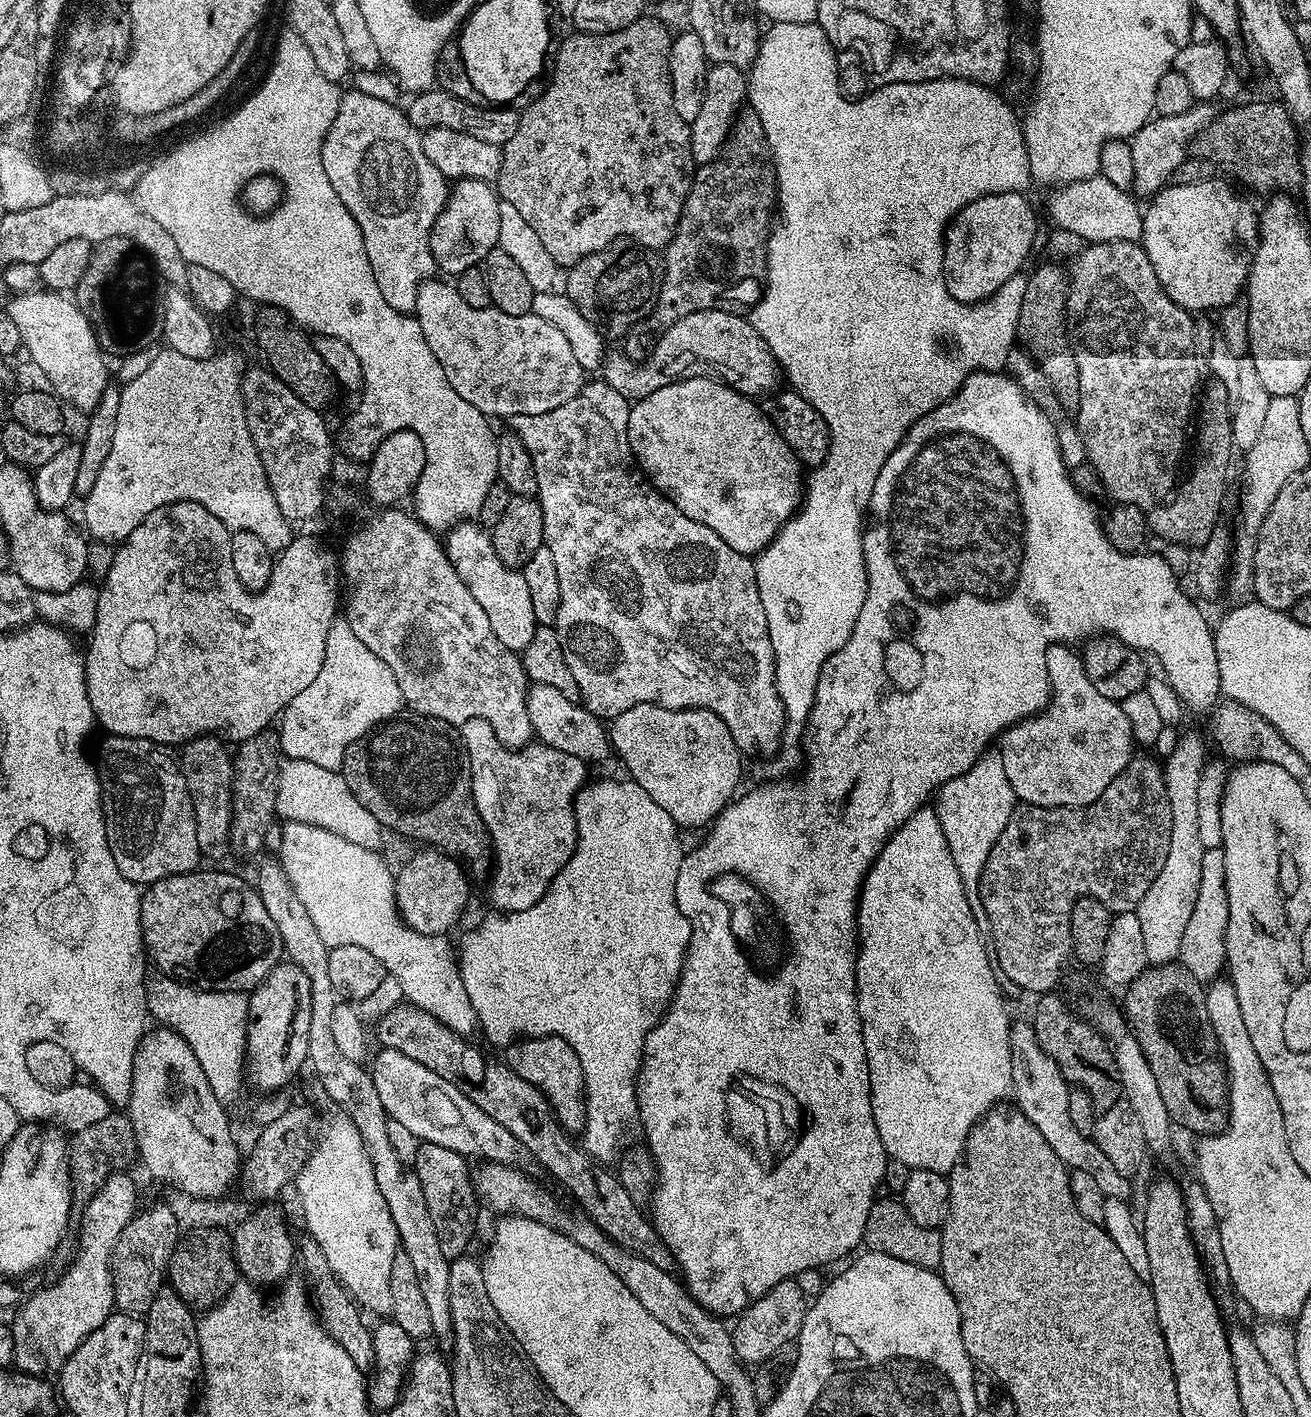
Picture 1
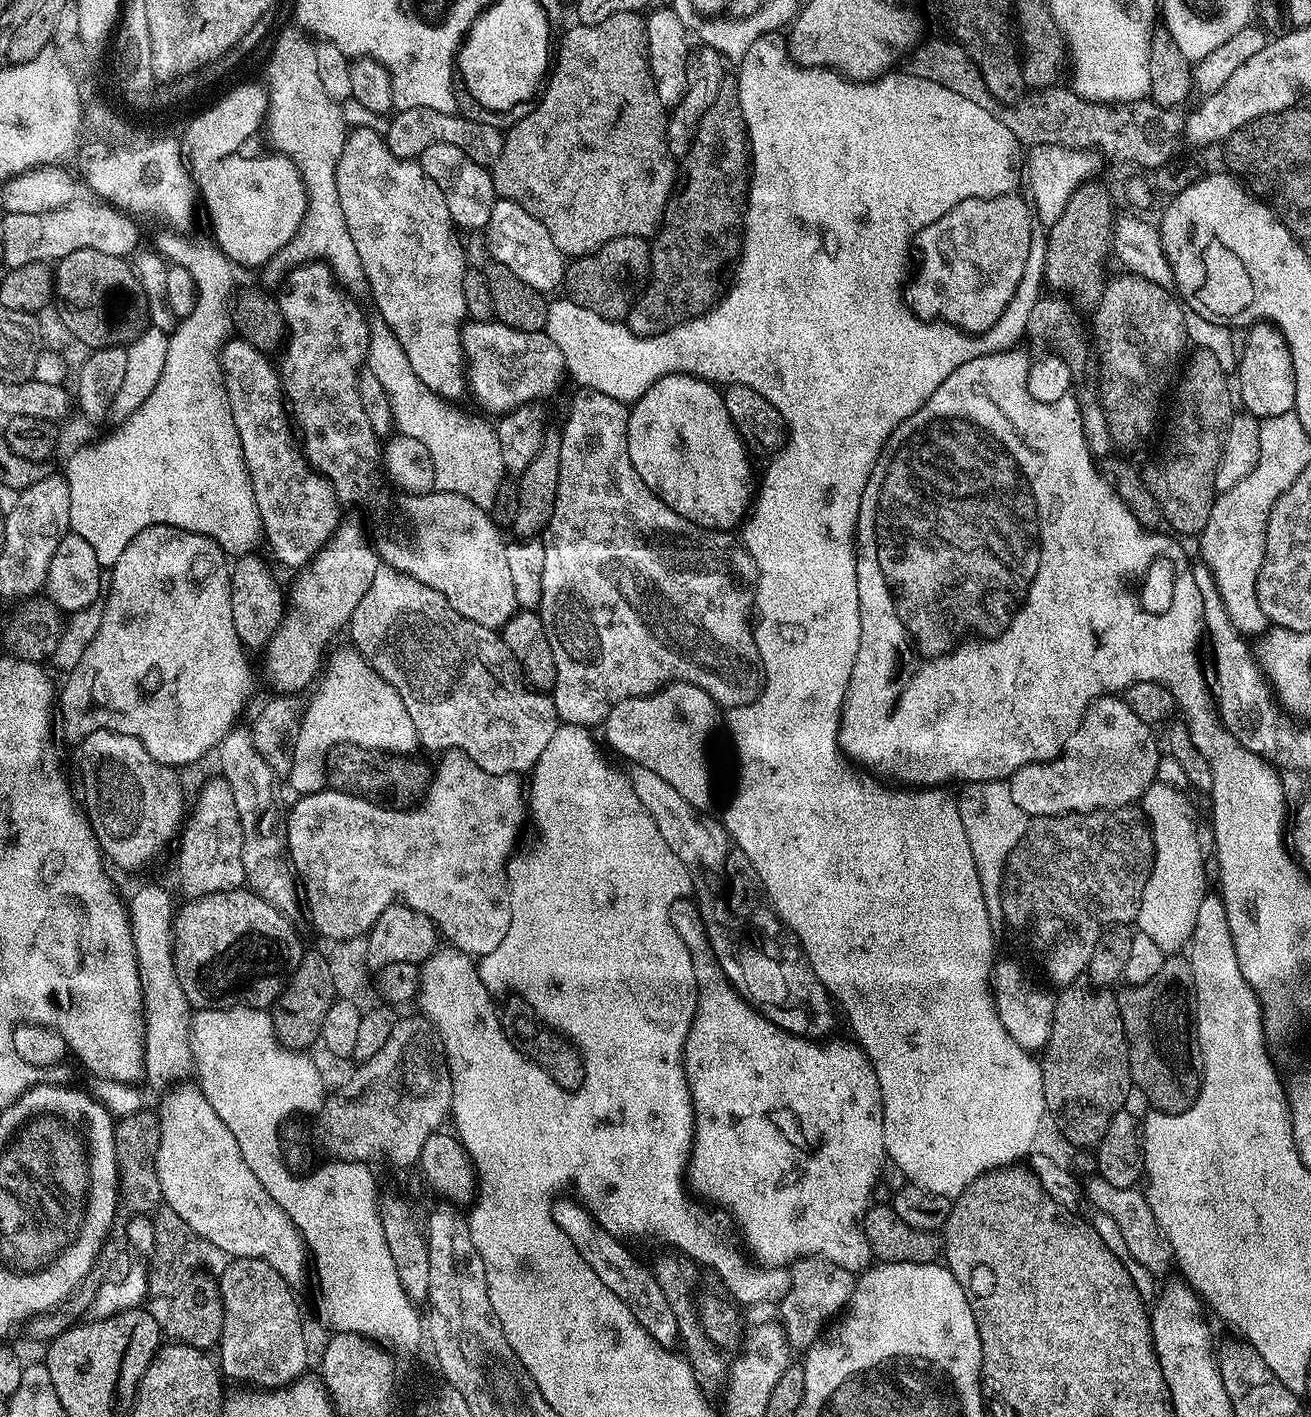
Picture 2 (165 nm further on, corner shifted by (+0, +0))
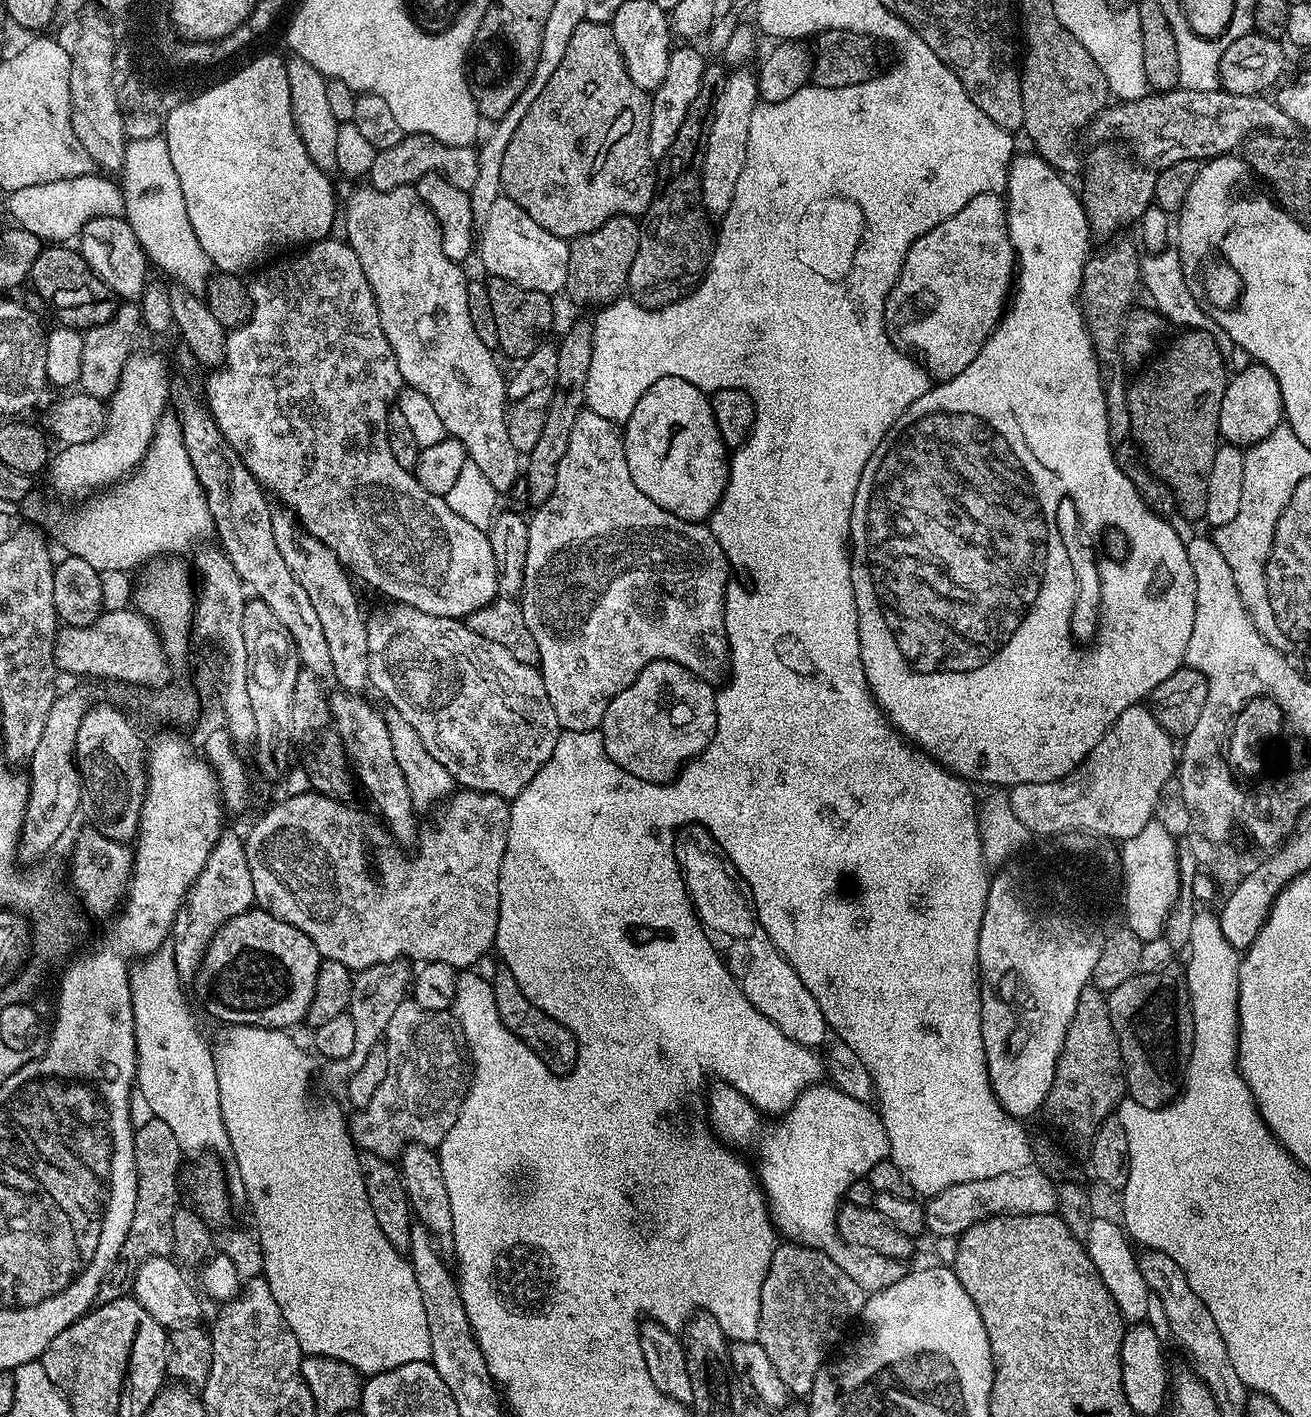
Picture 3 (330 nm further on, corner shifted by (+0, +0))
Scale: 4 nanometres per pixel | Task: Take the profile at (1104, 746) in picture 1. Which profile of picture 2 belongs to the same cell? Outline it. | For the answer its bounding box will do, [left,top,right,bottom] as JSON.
[1007,695,1162,818]

